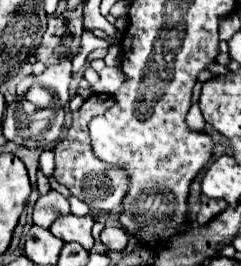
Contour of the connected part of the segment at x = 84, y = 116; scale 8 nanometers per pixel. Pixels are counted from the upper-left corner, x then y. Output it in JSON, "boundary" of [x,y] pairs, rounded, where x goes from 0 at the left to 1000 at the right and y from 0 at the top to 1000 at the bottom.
{"boundary":[[[386,353],[369,361],[344,398],[303,421],[303,459],[278,481],[270,511],[228,541],[220,571],[228,571],[228,677],[261,699],[286,707],[286,722],[303,737],[320,737],[328,752],[361,759],[386,789],[394,782],[427,782],[427,789],[494,789],[502,752],[519,744],[527,714],[535,714],[535,662],[510,632],[494,624],[461,624],[427,602],[411,602],[394,586],[394,571],[378,564],[369,541],[369,496],[361,496],[361,466],[386,436],[411,436],[427,421],[444,421],[461,398],[477,398],[477,368],[444,361],[444,353]]]}

